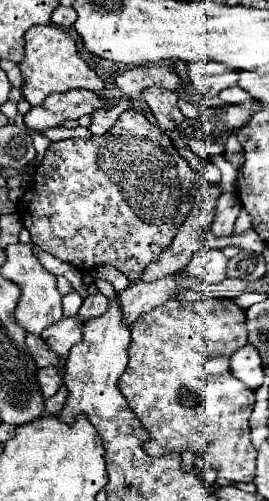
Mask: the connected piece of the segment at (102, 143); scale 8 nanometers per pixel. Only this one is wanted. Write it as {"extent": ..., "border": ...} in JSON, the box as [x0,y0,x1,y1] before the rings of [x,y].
{"extent":[19,110,197,282],"border":[[[125,110],[115,126],[101,136],[51,142],[45,158],[35,170],[31,190],[27,190],[19,202],[19,216],[31,232],[33,244],[41,250],[81,272],[89,272],[93,266],[101,264],[115,266],[135,282],[145,266],[169,248],[173,234],[177,234],[193,208],[195,188],[197,174],[185,166],[185,160],[179,156],[171,138],[159,126],[151,124],[145,114]]]}

